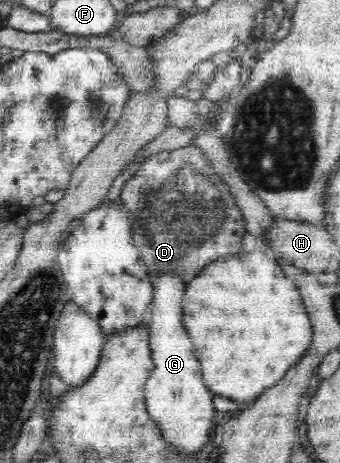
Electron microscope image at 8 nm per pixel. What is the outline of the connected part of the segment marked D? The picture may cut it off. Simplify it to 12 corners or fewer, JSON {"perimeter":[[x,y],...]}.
{"perimeter":[[191,143],[122,187],[153,282],[241,251],[240,207]]}

